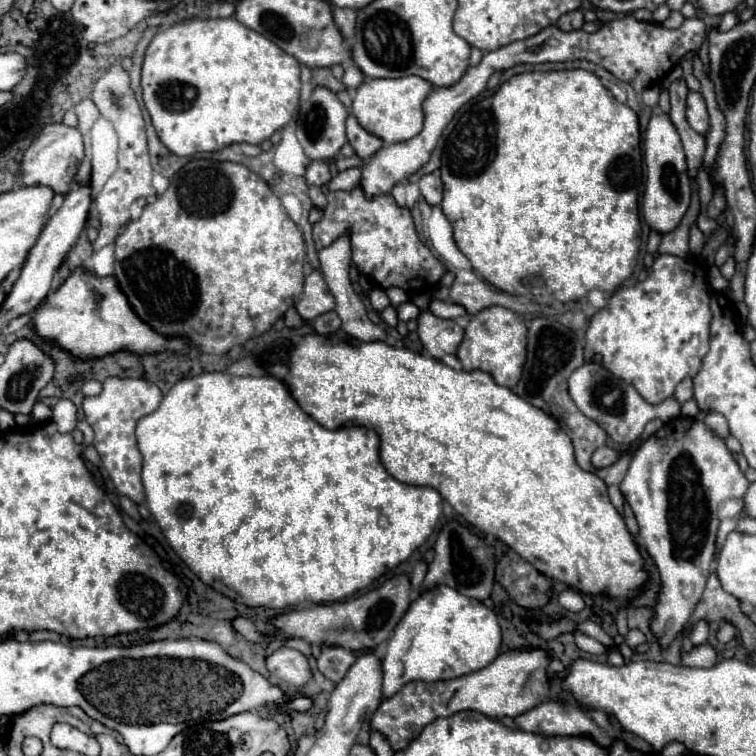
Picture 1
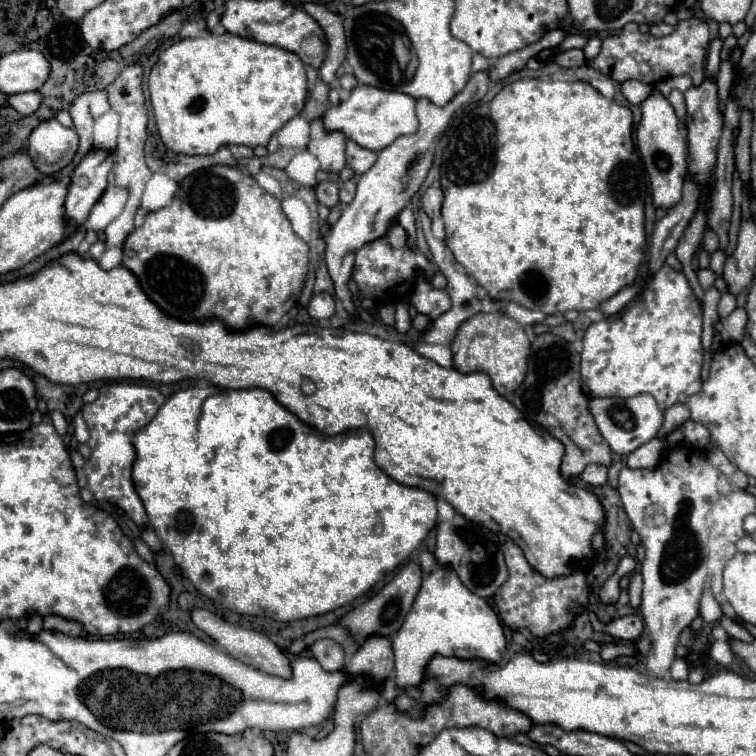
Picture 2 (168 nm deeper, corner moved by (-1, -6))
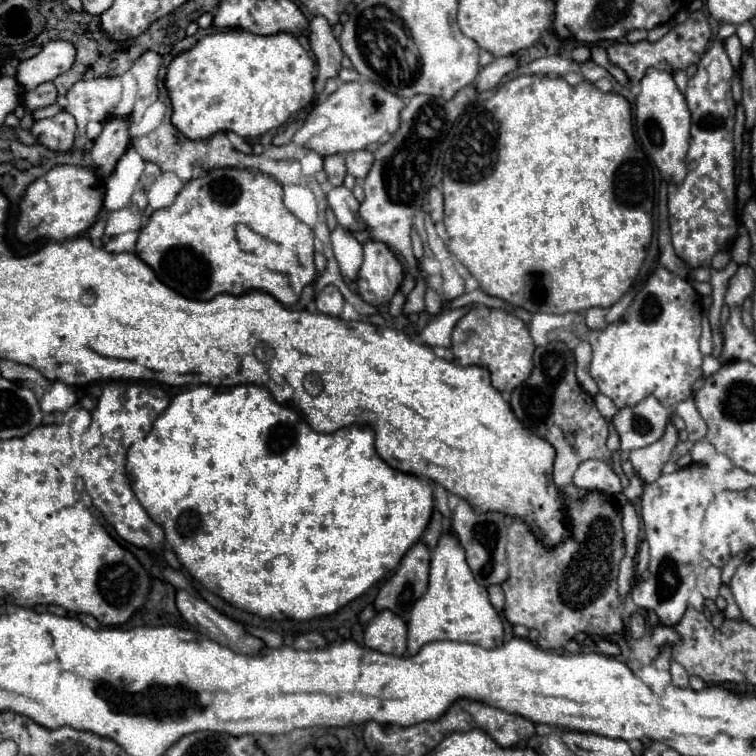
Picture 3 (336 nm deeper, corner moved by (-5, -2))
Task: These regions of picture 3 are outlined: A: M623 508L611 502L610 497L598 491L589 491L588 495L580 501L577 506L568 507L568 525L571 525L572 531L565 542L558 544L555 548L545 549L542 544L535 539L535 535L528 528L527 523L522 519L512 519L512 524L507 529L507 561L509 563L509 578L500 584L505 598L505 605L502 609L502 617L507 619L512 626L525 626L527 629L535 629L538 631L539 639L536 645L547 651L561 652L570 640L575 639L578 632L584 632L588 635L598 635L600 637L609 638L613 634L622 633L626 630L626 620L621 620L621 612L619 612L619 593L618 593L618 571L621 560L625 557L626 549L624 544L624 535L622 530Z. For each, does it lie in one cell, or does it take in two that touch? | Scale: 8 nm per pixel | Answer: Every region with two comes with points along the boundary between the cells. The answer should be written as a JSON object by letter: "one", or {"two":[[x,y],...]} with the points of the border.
{"A":"one"}

